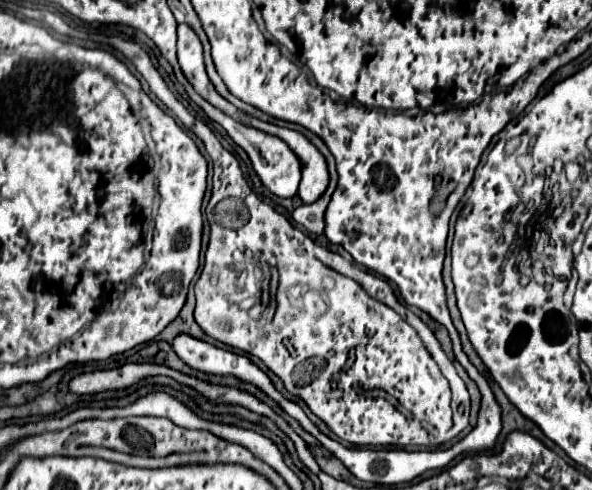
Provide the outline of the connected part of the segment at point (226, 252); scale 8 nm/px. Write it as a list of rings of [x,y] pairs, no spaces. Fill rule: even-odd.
[[[127,43],[123,55],[135,65],[141,77],[149,83],[151,93],[167,105],[173,117],[203,141],[207,155],[213,159],[213,193],[205,209],[211,233],[209,233],[209,245],[205,251],[203,275],[199,275],[197,285],[195,285],[195,299],[197,299],[195,321],[199,323],[199,327],[213,339],[259,357],[273,373],[277,373],[283,379],[291,395],[301,397],[311,407],[311,411],[331,427],[331,431],[335,431],[341,439],[353,445],[431,447],[431,445],[441,445],[458,436],[469,425],[469,393],[467,393],[463,379],[457,375],[453,363],[443,353],[433,331],[413,311],[409,311],[405,305],[399,303],[391,285],[385,279],[373,273],[367,273],[359,265],[349,263],[341,255],[325,251],[325,249],[319,249],[319,259],[325,265],[313,255],[304,253],[304,242],[315,242],[314,239],[299,229],[295,229],[283,215],[279,215],[275,209],[259,201],[259,197],[245,183],[237,159],[221,147],[221,143],[215,139],[213,131],[204,120],[187,111],[175,99],[175,95],[167,89],[163,77],[153,67],[149,55],[141,47],[137,47],[137,43]],[[253,251],[273,253],[275,257],[275,267],[279,271],[279,289],[277,289],[277,313],[273,315],[273,319],[277,319],[277,323],[261,325],[259,319],[249,317],[249,313],[239,307],[244,278],[234,271],[233,252],[253,253]],[[371,389],[385,391],[395,403],[385,397],[373,397]]]

